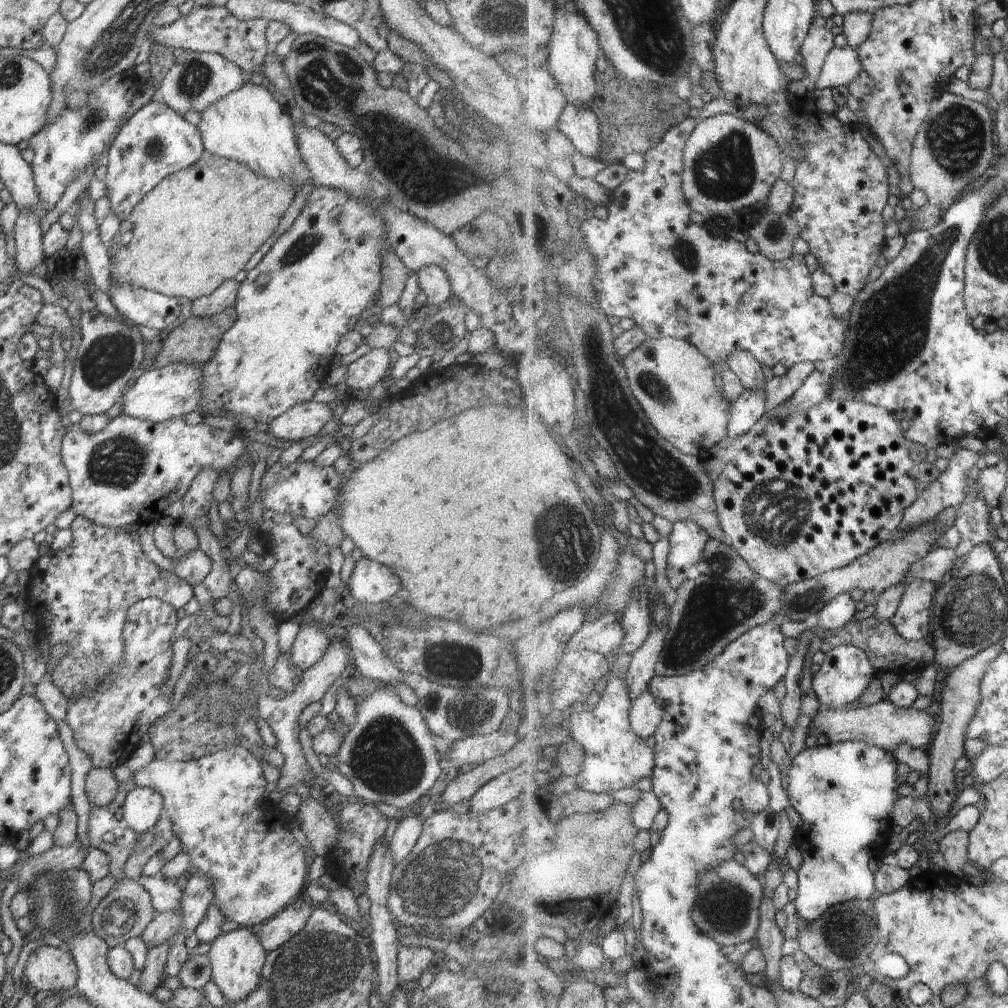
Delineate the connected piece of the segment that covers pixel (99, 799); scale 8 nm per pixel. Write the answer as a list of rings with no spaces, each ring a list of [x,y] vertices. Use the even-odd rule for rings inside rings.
[[[93,767],[85,779],[85,792],[89,804],[108,807],[118,793],[119,783],[110,768]]]

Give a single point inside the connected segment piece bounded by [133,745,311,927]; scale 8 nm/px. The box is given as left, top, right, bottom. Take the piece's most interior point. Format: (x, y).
(241, 841)

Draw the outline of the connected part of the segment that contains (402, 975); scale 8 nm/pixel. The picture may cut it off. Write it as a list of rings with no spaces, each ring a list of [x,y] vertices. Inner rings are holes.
[[[399,946],[397,948],[397,974],[399,981],[413,982],[428,969],[434,959],[430,948]]]

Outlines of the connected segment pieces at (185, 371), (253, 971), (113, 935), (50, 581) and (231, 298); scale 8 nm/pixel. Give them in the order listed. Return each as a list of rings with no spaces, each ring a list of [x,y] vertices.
[[[170,364],[164,368],[143,370],[139,373],[134,386],[127,388],[122,396],[123,413],[142,421],[163,422],[170,418],[186,417],[187,414],[200,411],[200,384],[202,384],[202,367],[196,364]]]
[[[238,928],[226,934],[221,933],[212,942],[207,956],[211,964],[211,982],[218,986],[227,1002],[239,1002],[258,986],[267,953],[251,929]]]
[[[125,877],[124,880],[116,882],[111,892],[102,898],[89,921],[94,928],[93,932],[109,948],[115,948],[123,946],[130,938],[141,937],[157,913],[150,894],[138,882]]]
[[[78,515],[70,530],[74,539],[68,548],[45,554],[34,564],[30,571],[31,579],[25,600],[25,610],[30,610],[37,619],[34,637],[37,640],[48,639],[50,648],[64,646],[64,656],[60,658],[58,666],[54,666],[51,682],[62,692],[67,702],[90,694],[112,672],[122,668],[126,646],[123,638],[124,624],[128,612],[138,600],[155,597],[181,613],[184,606],[196,595],[195,589],[188,582],[173,573],[161,570],[144,554],[136,525],[102,528]]]
[[[235,279],[226,280],[209,296],[191,301],[192,317],[204,318],[218,315],[220,312],[233,307],[238,290],[239,283]]]

